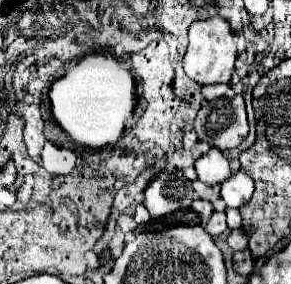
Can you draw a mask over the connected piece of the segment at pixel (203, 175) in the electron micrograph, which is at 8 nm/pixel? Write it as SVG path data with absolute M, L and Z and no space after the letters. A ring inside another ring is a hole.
M216 147L198 159L194 163L194 169L198 173L198 179L206 185L220 185L232 175L228 157Z

